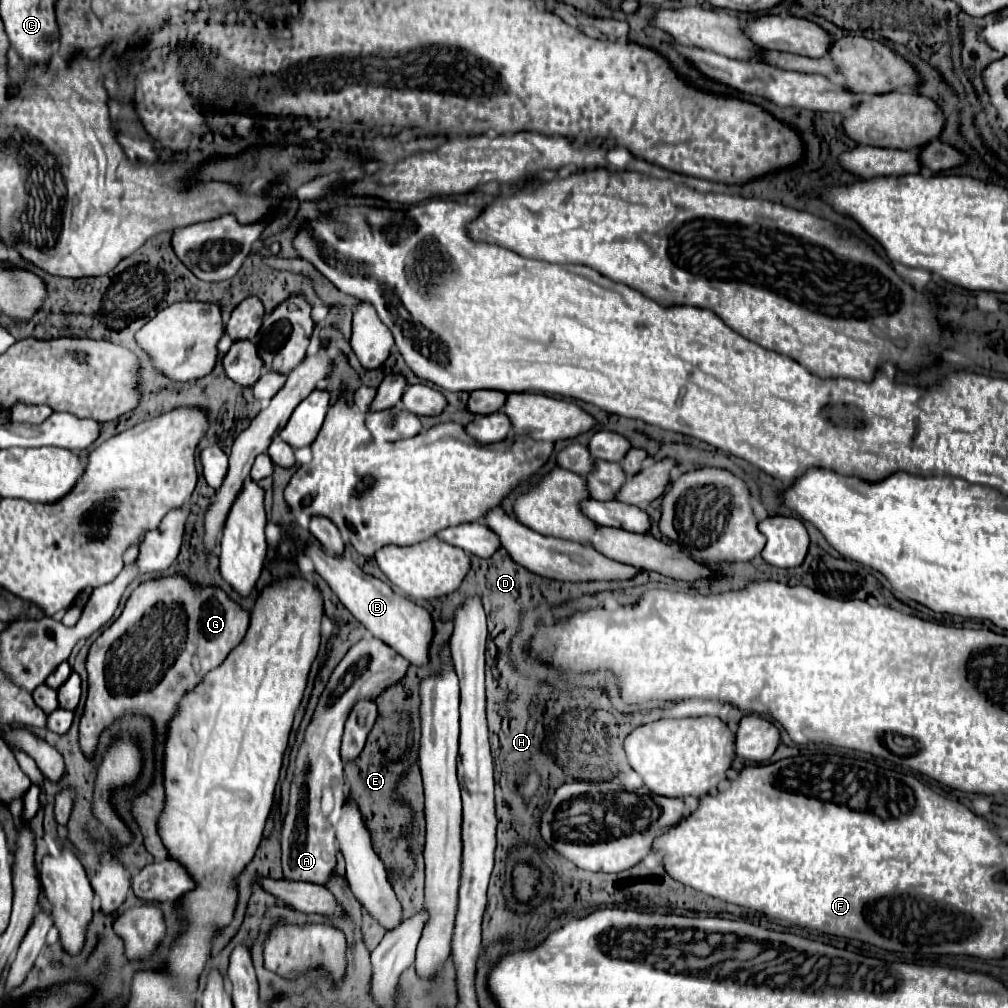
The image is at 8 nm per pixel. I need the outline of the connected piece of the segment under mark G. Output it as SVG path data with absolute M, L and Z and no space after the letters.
M183 574L163 576L141 582L129 600L121 616L91 644L87 654L87 700L79 720L79 748L87 758L97 752L103 730L119 722L125 714L137 714L149 718L153 726L165 728L167 718L173 716L177 700L203 680L203 676L217 668L245 636L249 626L249 612L243 610L229 594L217 586L201 586Z

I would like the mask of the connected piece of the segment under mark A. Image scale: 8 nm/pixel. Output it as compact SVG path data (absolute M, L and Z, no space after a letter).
M379 638L359 640L355 646L349 648L345 658L333 670L325 692L319 698L315 708L313 720L305 730L305 740L297 754L297 768L295 778L291 784L291 798L289 798L289 812L283 824L283 878L293 882L313 882L313 884L327 884L335 874L337 864L337 844L335 834L325 816L321 814L321 792L325 786L343 788L343 762L339 756L343 724L351 712L351 708L359 700L375 700L383 690L401 682L407 674L409 660L401 658L391 646L381 642Z

